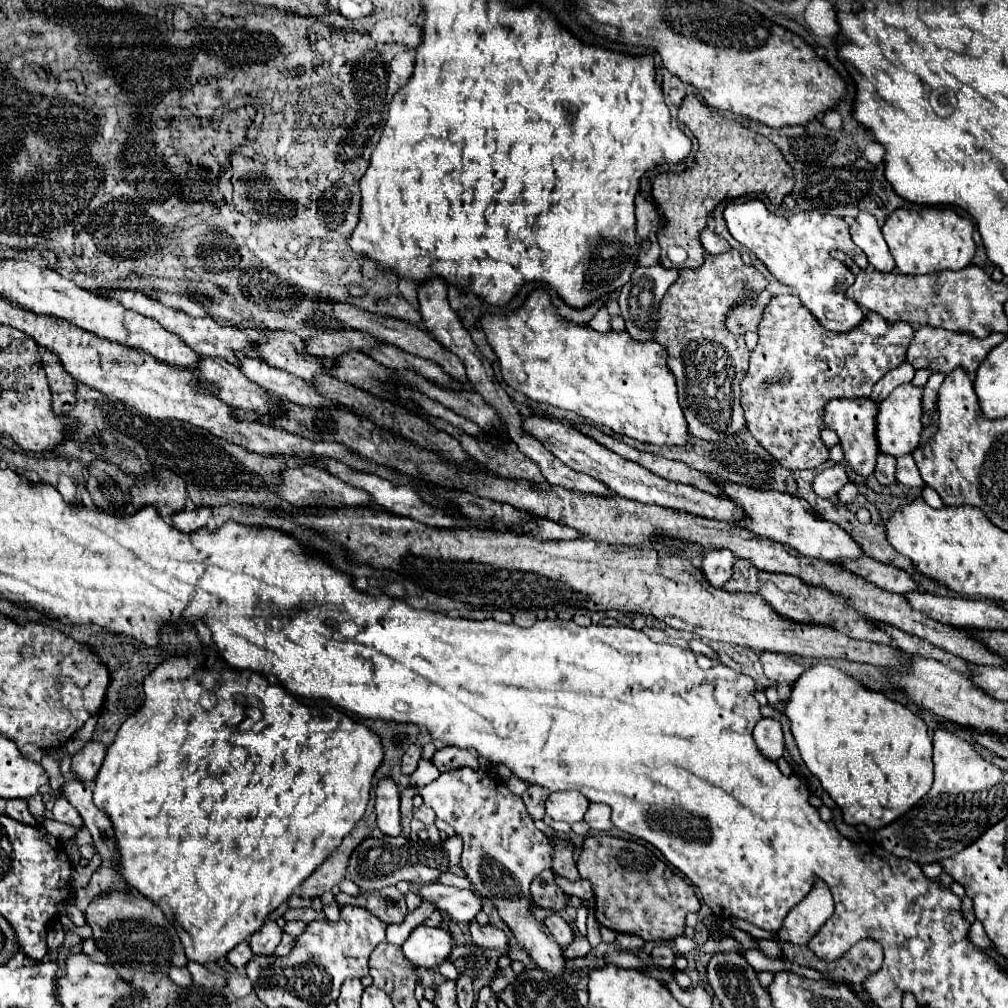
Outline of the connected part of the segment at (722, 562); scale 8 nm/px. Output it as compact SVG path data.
M705 553L705 557L701 559L701 571L713 587L721 589L729 581L733 563L735 561L733 557L729 557L729 553Z

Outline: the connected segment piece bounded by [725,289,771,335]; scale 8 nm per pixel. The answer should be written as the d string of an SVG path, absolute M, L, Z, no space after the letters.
M763 289L763 293L755 293L755 299L745 299L743 305L733 305L729 311L729 317L725 319L725 329L735 335L745 335L747 331L757 331L757 325L761 321L761 311L769 303L771 295Z

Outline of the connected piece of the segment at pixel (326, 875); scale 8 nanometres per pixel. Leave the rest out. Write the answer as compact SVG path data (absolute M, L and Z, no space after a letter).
M355 827L345 841L341 841L341 845L327 857L327 861L323 865L319 865L311 877L307 877L301 887L299 887L299 897L301 899L313 899L313 897L321 897L325 891L331 891L333 885L337 885L343 877L345 877L345 865L349 861L349 853L361 843L361 839L365 839L369 835L367 827Z

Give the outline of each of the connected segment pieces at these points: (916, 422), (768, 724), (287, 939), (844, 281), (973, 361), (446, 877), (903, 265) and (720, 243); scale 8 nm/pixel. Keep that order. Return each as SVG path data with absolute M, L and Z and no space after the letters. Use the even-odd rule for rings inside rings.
M911 383L897 387L885 401L879 403L879 413L875 419L875 437L877 437L877 447L881 453L891 455L895 459L909 455L913 449L919 445L919 435L921 435L921 395L923 387L913 387Z
M761 719L753 729L753 739L767 759L777 761L783 755L783 731L777 719Z
M283 935L283 939L281 939L281 943L277 945L277 949L275 949L275 957L285 957L285 955L289 955L289 951L293 949L293 945L295 945L295 939L291 937L291 935Z
M755 199L747 203L729 203L725 209L725 221L733 239L755 253L779 283L789 285L801 299L803 307L807 307L827 331L847 333L865 319L861 307L855 301L845 299L845 291L853 283L853 273L829 255L833 249L839 249L863 271L869 265L865 253L853 245L849 225L841 217L823 215L817 211L793 213L789 219L777 217L769 213L759 199Z
M927 325L917 327L915 329L915 337L909 343L907 349L907 363L917 371L917 369L929 369L933 373L943 373L949 375L953 369L963 367L969 375L973 375L977 371L977 365L987 357L987 353L999 345L1001 341L1005 341L1007 335L1003 333L991 333L989 337L977 341L975 337L965 337L963 333L949 333L945 329L929 329Z
M445 872L439 877L439 882L451 886L451 887L469 887L469 879L465 877L457 877L457 875L451 875L451 872Z
M919 209L919 211L893 211L885 225L883 237L895 259L897 271L901 275L927 275L937 271L959 271L967 267L975 255L973 223L951 209Z
M703 229L701 231L701 243L705 247L707 253L721 253L721 251L727 251L729 245L727 241L723 241L717 233L713 233L711 229Z

